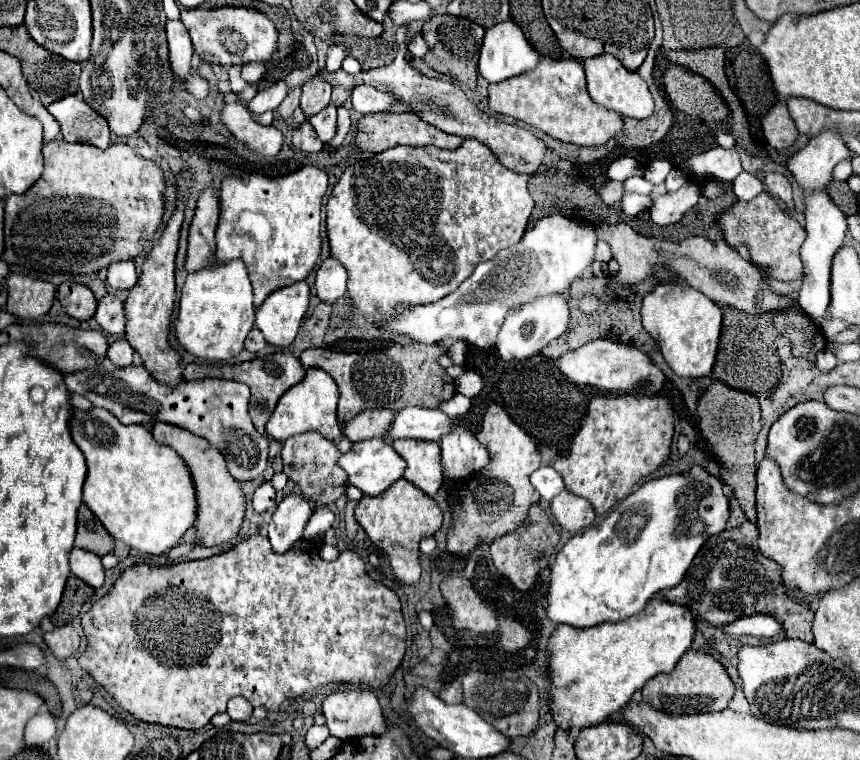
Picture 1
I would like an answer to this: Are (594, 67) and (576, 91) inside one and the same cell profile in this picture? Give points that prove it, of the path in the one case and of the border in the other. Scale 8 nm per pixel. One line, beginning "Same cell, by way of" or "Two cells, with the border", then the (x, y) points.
Two cells, with the border (582, 61), (587, 77), (589, 96), (597, 104), (625, 118)

